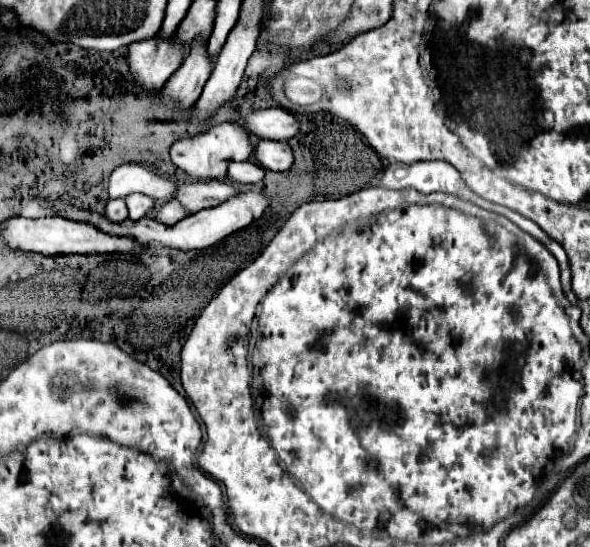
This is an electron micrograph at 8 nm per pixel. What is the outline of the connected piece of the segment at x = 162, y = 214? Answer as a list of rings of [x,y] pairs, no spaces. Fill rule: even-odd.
[[[169,200],[167,204],[157,206],[157,210],[153,210],[153,218],[159,220],[159,222],[163,222],[163,224],[175,224],[183,216],[189,216],[189,212],[177,200]]]

